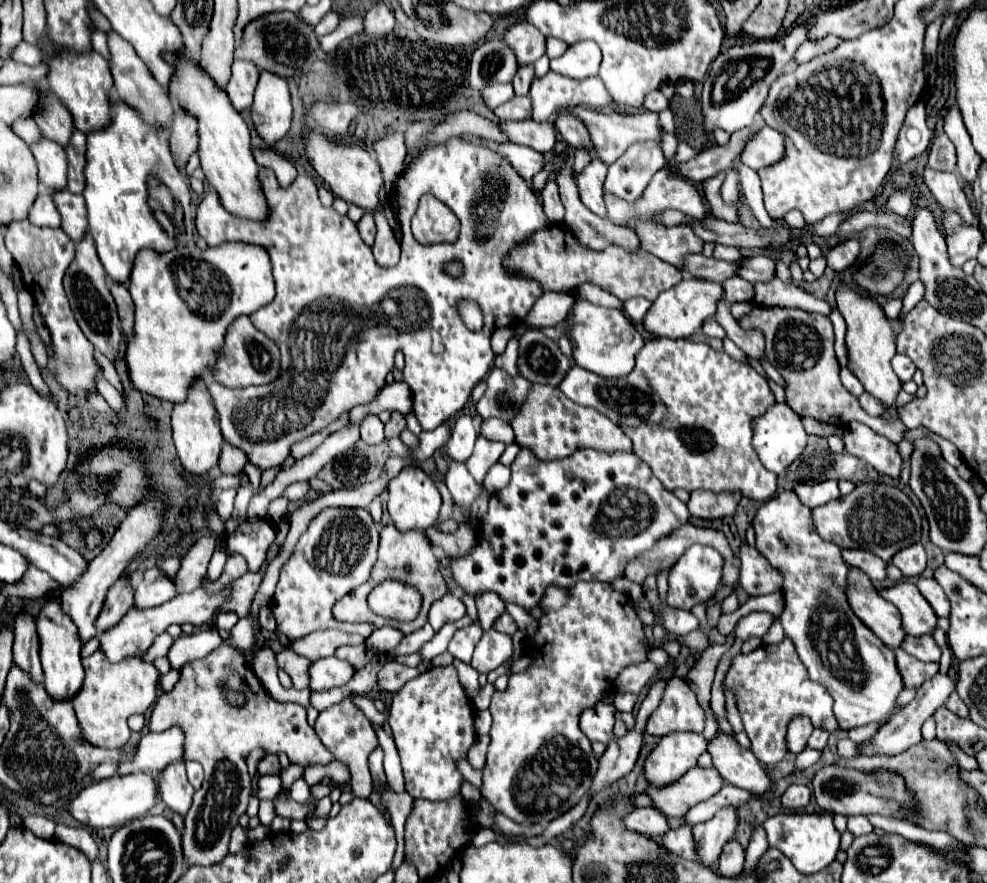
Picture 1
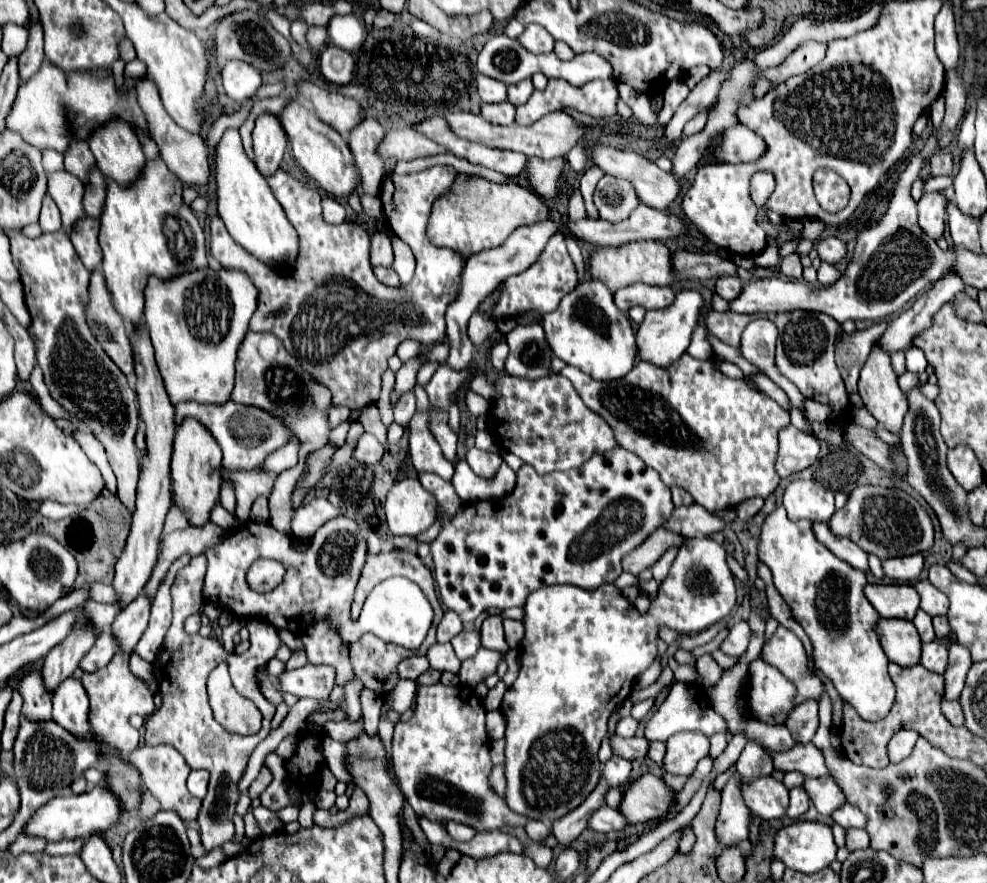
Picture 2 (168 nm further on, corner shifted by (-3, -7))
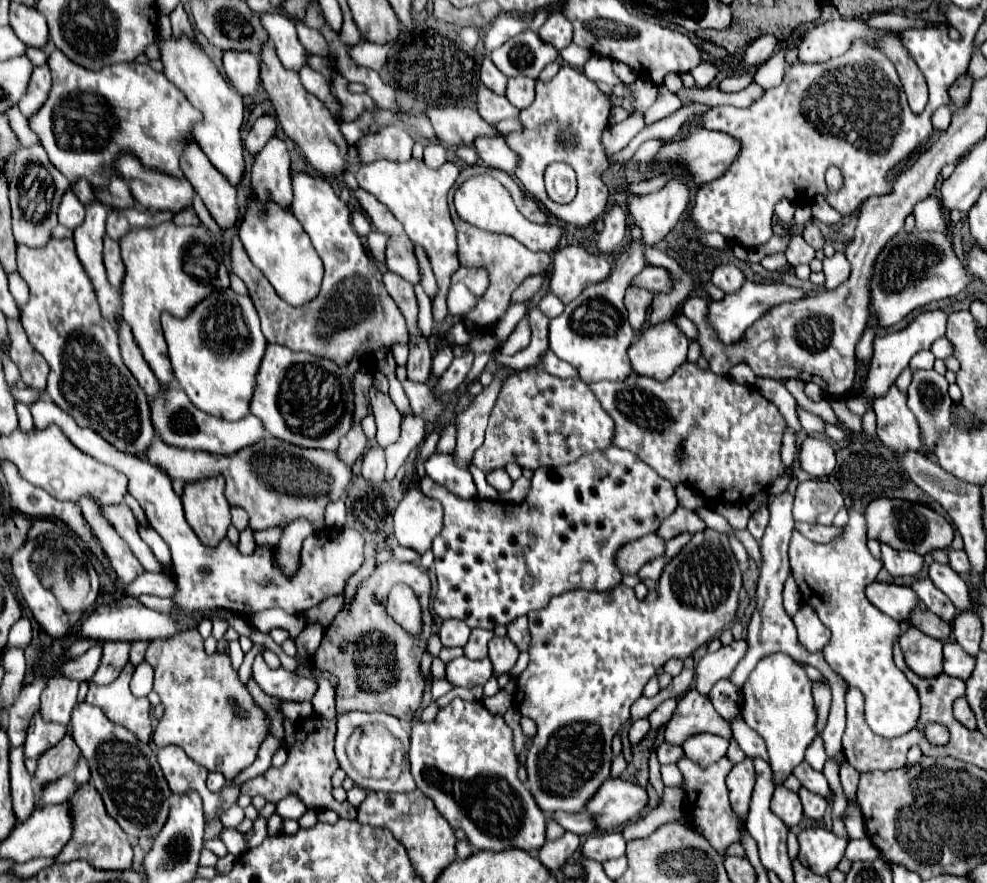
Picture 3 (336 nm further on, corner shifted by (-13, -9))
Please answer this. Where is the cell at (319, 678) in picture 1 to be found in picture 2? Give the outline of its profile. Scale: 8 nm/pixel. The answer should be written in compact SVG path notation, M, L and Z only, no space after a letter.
M306 664L304 668L282 672L278 676L280 690L298 698L328 700L336 686L336 670L326 664Z

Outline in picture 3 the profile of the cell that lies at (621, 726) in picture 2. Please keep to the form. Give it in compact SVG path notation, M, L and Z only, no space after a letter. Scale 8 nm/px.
M640 718L640 720L636 720L636 722L632 724L632 728L630 728L630 732L628 732L628 740L630 740L632 744L640 744L640 742L644 740L644 736L648 734L648 730L650 730L648 718Z

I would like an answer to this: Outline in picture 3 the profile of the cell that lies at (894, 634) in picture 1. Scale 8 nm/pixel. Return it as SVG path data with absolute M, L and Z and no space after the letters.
M910 628L900 636L900 648L906 664L922 678L940 676L942 670L942 642L926 636L918 628Z

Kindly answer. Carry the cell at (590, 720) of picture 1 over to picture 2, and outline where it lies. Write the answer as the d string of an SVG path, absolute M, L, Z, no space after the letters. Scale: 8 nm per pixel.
M608 734L608 742L612 746L614 754L620 754L626 760L634 758L644 758L648 750L648 740L646 738L620 738L618 734Z

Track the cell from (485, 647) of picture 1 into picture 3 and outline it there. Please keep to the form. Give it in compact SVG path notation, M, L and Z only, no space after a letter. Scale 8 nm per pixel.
M466 656L454 658L446 664L446 680L452 686L474 688L478 684L486 684L492 676L492 664L488 658L484 660L468 660Z

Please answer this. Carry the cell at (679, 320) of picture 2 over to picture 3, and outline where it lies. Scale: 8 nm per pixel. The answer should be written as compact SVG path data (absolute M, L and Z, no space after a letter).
M672 320L642 330L630 344L628 358L632 372L654 380L668 380L670 374L686 362L688 338Z

